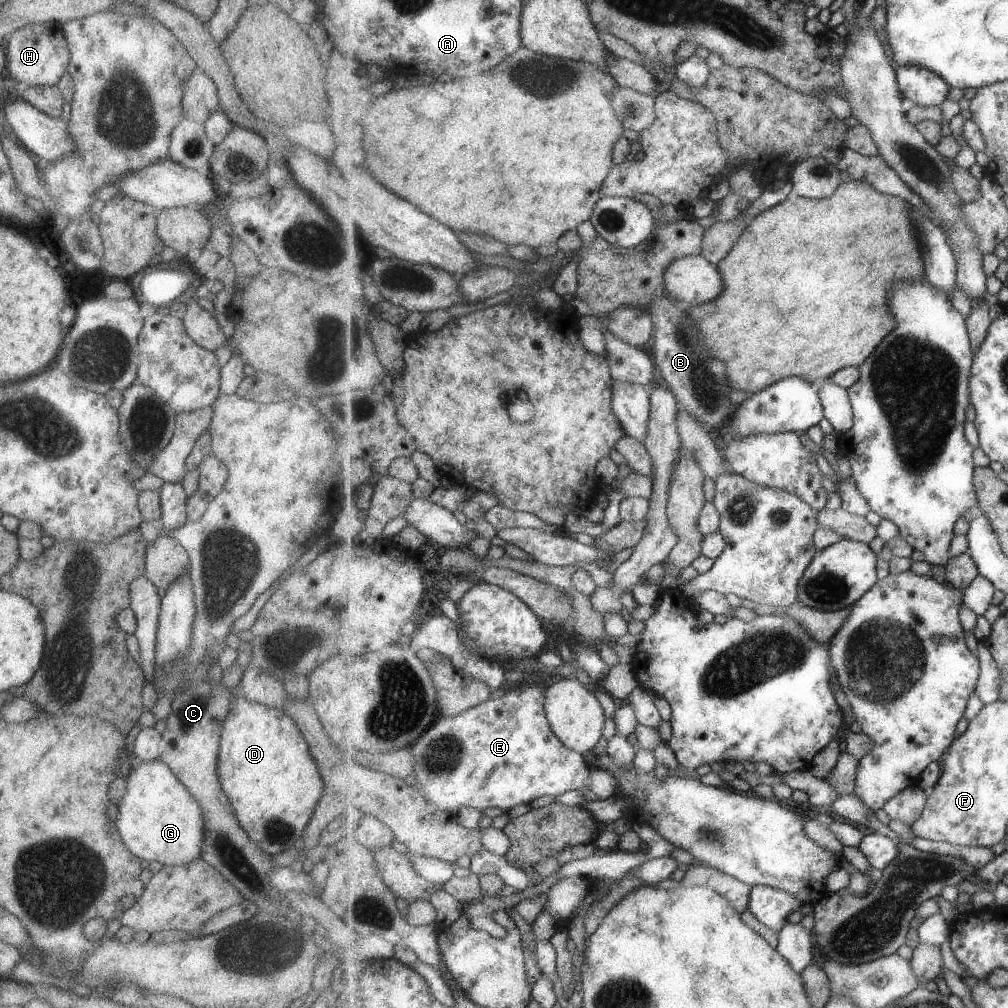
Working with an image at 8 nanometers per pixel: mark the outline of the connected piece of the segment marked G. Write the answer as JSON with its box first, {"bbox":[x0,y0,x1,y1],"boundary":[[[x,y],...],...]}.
{"bbox":[115,760,203,866],"boundary":[[[159,760],[140,762],[129,771],[125,782],[125,793],[117,804],[117,818],[115,828],[121,836],[121,842],[126,850],[144,863],[152,861],[162,865],[177,866],[189,864],[193,860],[201,859],[201,844],[203,844],[203,814],[201,808],[187,789],[177,780],[176,776]]]}

